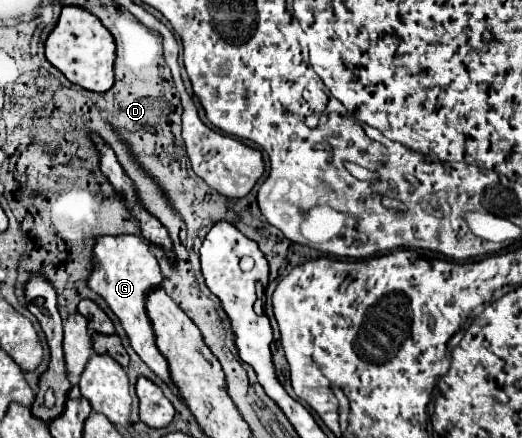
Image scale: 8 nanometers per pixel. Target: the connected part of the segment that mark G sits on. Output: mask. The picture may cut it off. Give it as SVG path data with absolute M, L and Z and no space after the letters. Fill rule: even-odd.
M101 235L101 237L95 239L91 265L93 265L93 269L91 269L89 279L87 279L89 289L93 289L97 295L101 295L107 301L111 311L121 321L121 327L125 329L135 353L149 365L149 369L153 373L157 373L171 387L171 391L175 395L179 395L177 389L171 385L167 361L163 359L163 355L159 353L159 349L155 345L155 335L153 335L153 329L151 329L151 321L147 323L145 295L153 287L161 285L161 281L163 281L157 259L153 257L149 245L139 235L115 235L115 237L113 235Z

